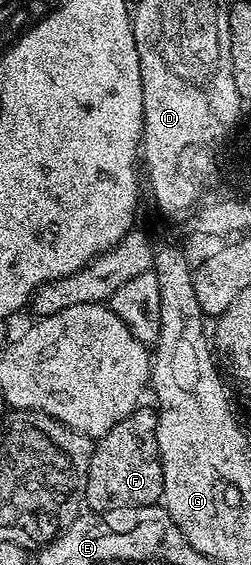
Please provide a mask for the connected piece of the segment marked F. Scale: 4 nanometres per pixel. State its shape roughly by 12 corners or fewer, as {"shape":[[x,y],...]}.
{"shape":[[138,406],[96,440],[90,512],[163,496],[157,411]]}

